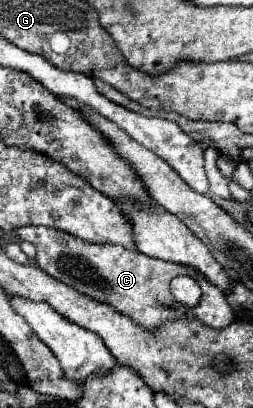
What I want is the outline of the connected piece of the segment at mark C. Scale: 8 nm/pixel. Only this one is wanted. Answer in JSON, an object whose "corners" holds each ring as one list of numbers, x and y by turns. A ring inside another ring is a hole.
{"corners":[[22,227,16,229,16,235,36,247,36,263,42,271,74,287,76,291,94,297,96,301,116,307,120,313,132,317,138,325,146,329,154,329,162,321,172,321,178,317,198,317,204,325,214,329,222,329,234,321,234,311,230,309,226,295,218,287,214,287,214,283,206,281,202,273,190,269,188,265,146,257,140,251,130,253,130,249,122,249,122,245,88,243,54,227],[178,275,190,275,198,279,202,287,202,299,194,309,178,305,170,293,170,281]]}

